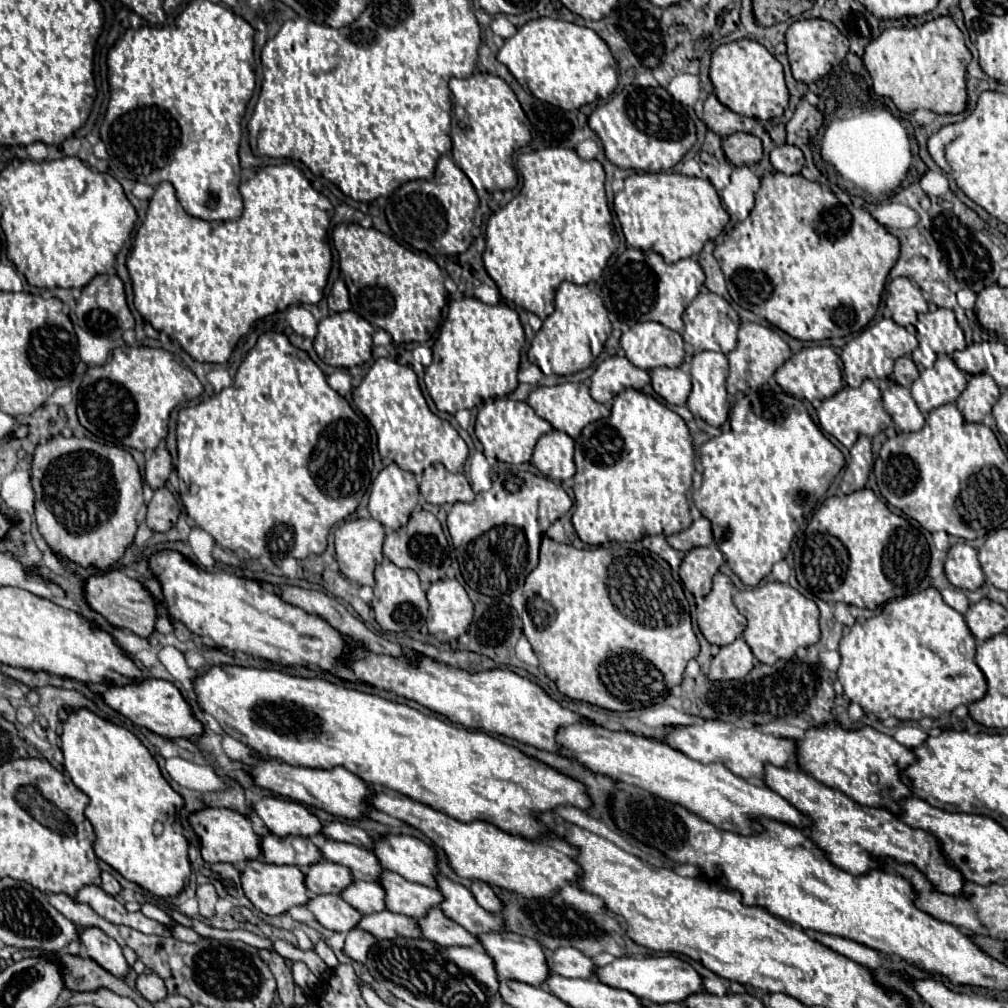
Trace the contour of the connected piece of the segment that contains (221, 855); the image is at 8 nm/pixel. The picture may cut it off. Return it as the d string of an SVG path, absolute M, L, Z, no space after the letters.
M202 809L190 817L190 825L200 837L200 853L206 863L242 863L262 855L260 835L254 833L252 821L230 809Z

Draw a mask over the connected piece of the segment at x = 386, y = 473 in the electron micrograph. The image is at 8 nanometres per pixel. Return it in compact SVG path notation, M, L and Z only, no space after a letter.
M396 463L386 465L370 491L370 517L380 521L384 529L394 531L406 525L419 504L419 485L412 473L402 471Z

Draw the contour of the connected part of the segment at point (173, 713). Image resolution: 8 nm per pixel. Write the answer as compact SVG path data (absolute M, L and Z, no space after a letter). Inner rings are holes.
M148 677L142 683L134 683L134 685L126 685L126 687L110 685L110 689L104 693L104 701L112 709L116 709L124 717L128 717L132 723L146 727L146 729L158 733L160 737L192 739L192 737L200 737L204 733L204 725L194 717L192 707L186 701L186 697L182 695L182 691L164 679Z

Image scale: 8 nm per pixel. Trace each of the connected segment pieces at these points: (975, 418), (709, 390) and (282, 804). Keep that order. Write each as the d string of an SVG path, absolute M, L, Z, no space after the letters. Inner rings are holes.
M980 373L970 377L968 387L956 399L956 407L968 423L980 423L984 415L992 411L998 397L1000 397L1000 389L994 383L994 379L986 373Z
M702 351L692 357L692 391L688 397L688 409L694 417L704 419L712 427L720 427L728 420L728 392L726 380L728 375L728 357L724 353L714 351Z
M264 797L256 801L256 813L266 823L266 827L278 835L300 835L300 837L318 837L322 829L322 819L310 813L302 803L282 799L282 797Z

